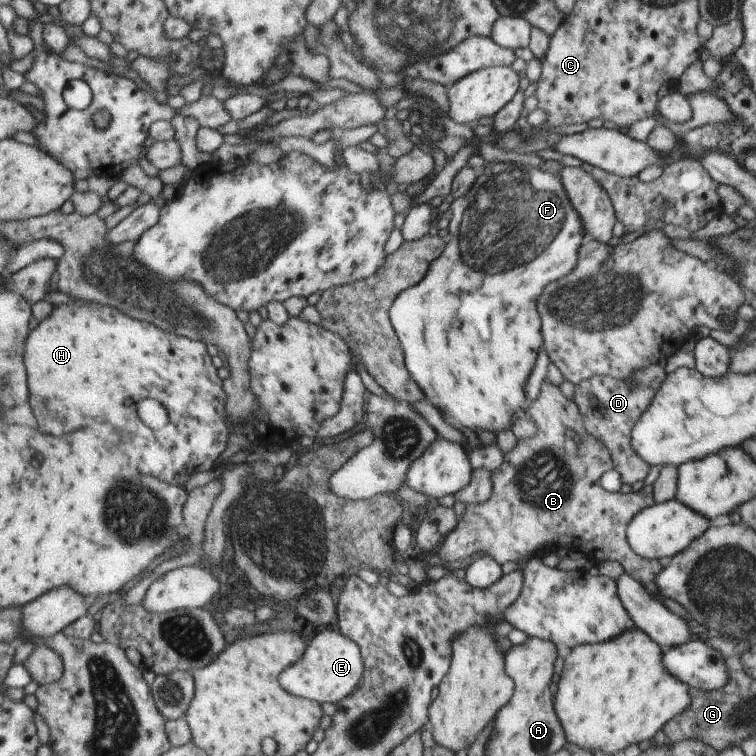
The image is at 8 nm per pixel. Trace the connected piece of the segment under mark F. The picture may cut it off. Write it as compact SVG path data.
M490 163L484 168L484 172L478 174L476 182L468 190L466 196L455 198L450 204L448 212L450 217L449 238L446 241L446 249L443 255L432 263L427 276L419 283L403 291L399 298L391 305L389 315L391 326L394 328L396 335L399 336L399 342L402 344L403 354L406 356L406 366L408 374L416 382L416 386L424 392L428 403L432 404L441 414L447 424L460 430L467 428L478 434L478 430L490 431L494 434L500 430L510 430L512 420L516 412L522 408L522 402L526 400L524 396L524 384L534 368L538 350L542 348L542 334L540 334L540 316L536 310L536 300L542 294L542 290L552 282L559 280L571 274L576 269L579 261L580 244L584 238L583 220L580 219L575 207L572 206L571 200L568 199L566 188L563 187L562 179L559 174L550 174L548 170L533 168L531 165L513 165L509 163Z

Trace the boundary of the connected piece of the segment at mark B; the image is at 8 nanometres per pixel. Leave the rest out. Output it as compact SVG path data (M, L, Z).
M548 380L542 382L542 388L538 398L533 402L533 406L529 407L528 417L539 427L539 434L532 437L526 438L526 440L517 440L516 446L504 455L504 461L494 472L490 474L490 480L492 480L492 495L488 498L487 502L480 504L468 504L466 505L466 510L464 510L464 515L462 519L458 522L458 527L453 528L452 531L446 536L446 540L442 542L438 556L444 560L444 562L456 562L458 560L463 560L471 558L473 555L478 552L485 552L486 555L492 557L498 564L503 565L508 561L518 563L518 560L528 560L528 556L534 556L534 552L540 554L540 548L544 548L546 551L551 550L558 546L567 547L570 551L580 552L592 561L595 565L598 565L598 562L602 560L612 560L622 564L622 568L628 575L632 575L636 581L642 583L642 585L653 594L659 595L658 589L656 588L656 578L659 577L660 572L662 572L662 564L658 560L650 560L646 558L641 558L638 554L635 554L635 551L632 550L630 544L627 542L627 530L631 525L631 522L643 512L644 509L647 509L650 506L655 505L655 498L653 495L653 486L645 486L639 492L631 492L629 494L622 494L622 492L608 492L600 486L600 446L594 438L588 438L586 434L586 425L583 416L575 402L573 400L567 400L562 395L560 388Z

